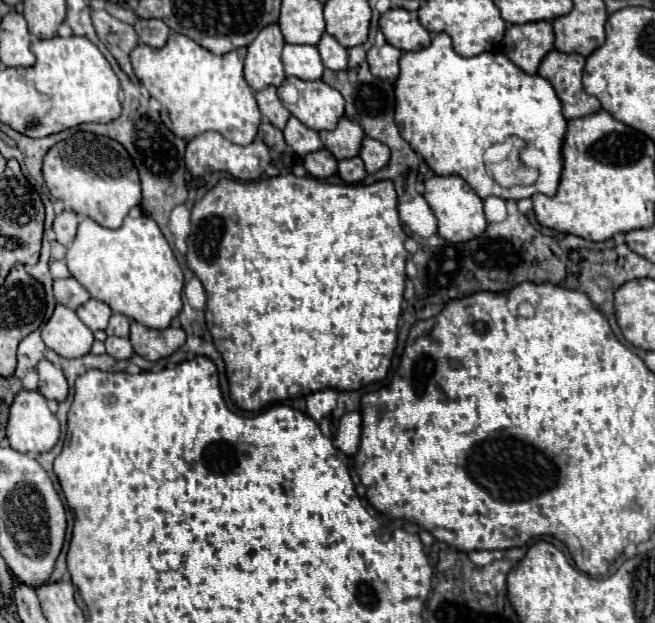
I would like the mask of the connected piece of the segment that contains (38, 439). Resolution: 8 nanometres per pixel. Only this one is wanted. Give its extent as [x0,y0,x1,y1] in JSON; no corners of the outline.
[6,391,60,455]

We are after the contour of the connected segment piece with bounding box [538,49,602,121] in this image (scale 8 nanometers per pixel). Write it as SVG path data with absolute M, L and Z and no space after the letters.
M550 51L538 69L538 75L548 79L552 87L556 89L556 95L562 101L564 117L576 119L584 115L598 113L602 109L600 101L592 95L588 95L582 87L582 71L584 71L586 59L578 53L562 53L562 51Z

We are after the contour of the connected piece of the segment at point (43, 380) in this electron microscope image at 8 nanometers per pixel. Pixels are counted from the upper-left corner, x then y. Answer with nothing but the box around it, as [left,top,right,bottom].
[38,361,68,401]

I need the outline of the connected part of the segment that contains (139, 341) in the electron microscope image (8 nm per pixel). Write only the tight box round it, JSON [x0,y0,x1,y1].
[130,321,186,361]

